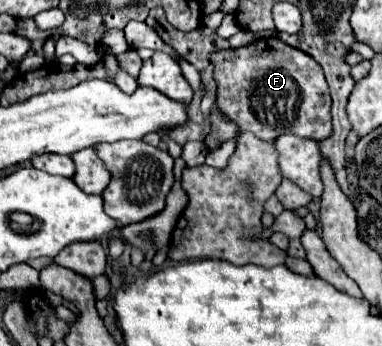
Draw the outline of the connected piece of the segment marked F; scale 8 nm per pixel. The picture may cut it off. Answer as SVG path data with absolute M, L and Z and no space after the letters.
M278 37L256 39L238 49L210 53L214 81L218 85L218 107L242 131L252 131L258 139L272 141L284 133L322 141L330 137L330 91L320 73L320 65L308 53L286 45Z

